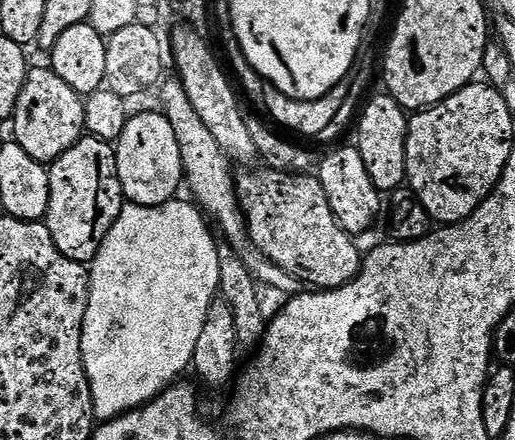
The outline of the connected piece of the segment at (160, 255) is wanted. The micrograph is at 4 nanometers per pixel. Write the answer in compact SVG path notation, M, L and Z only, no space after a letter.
M183 199L169 201L167 205L158 207L146 207L145 205L125 204L124 211L116 221L116 226L108 233L103 245L100 247L100 255L91 266L91 287L89 305L83 325L83 353L84 369L87 371L88 379L91 383L93 393L95 418L107 423L116 417L116 409L121 409L124 413L131 413L133 409L159 397L165 389L173 383L179 382L180 377L187 371L196 360L196 348L202 339L205 327L208 326L208 314L212 312L214 302L221 292L221 270L220 249L216 246L216 241L212 238L212 233L208 230L209 222L205 214L201 212L195 204L187 205Z

